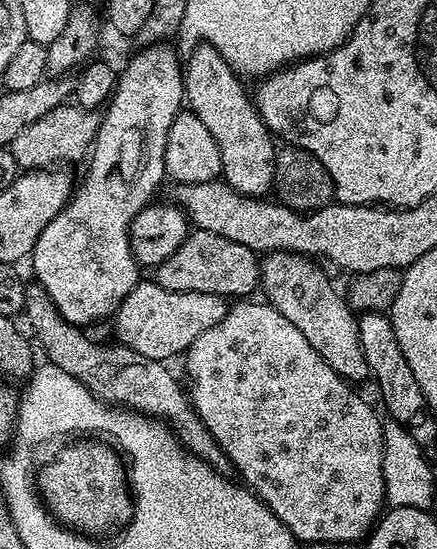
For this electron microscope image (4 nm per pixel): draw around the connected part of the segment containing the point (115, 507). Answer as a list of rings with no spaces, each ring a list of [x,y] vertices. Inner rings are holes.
[[[85,440],[85,448],[72,448],[70,444],[56,455],[57,465],[43,474],[44,493],[54,506],[55,513],[64,521],[71,522],[79,529],[97,530],[115,518],[117,524],[125,522],[130,514],[126,490],[119,470],[119,464],[113,460],[113,452],[109,452],[109,444],[103,440]]]

